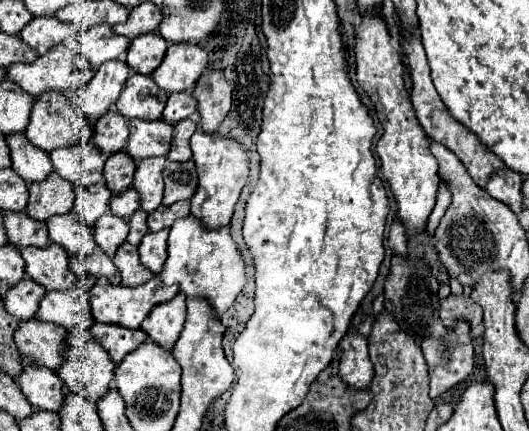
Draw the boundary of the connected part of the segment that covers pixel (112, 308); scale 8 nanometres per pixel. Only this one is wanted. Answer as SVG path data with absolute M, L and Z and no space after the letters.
M157 275L149 279L147 283L141 283L137 287L123 287L123 285L111 285L105 277L99 277L97 283L91 287L91 305L93 305L93 319L97 323L117 323L127 329L137 329L141 321L149 315L149 311L163 301L169 301L177 295L179 287L171 285L165 287Z

